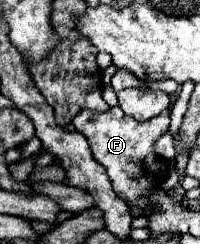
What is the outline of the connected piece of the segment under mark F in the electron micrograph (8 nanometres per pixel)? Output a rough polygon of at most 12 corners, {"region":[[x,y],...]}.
{"region":[[120,106],[72,120],[96,162],[130,200],[160,188],[168,162],[154,142],[170,110],[148,122]]}

